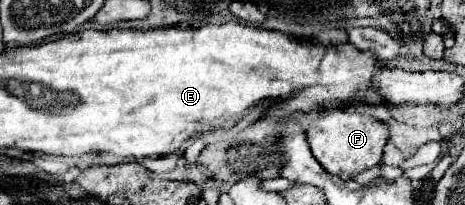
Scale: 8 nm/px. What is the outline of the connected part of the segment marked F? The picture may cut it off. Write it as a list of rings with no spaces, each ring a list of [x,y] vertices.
[[[349,106],[345,110],[337,108],[337,110],[317,112],[313,120],[313,128],[309,128],[307,132],[307,140],[313,156],[319,160],[319,164],[325,170],[329,170],[329,174],[349,180],[355,178],[359,172],[381,164],[383,148],[389,140],[389,128],[383,122],[373,120],[363,110]]]

